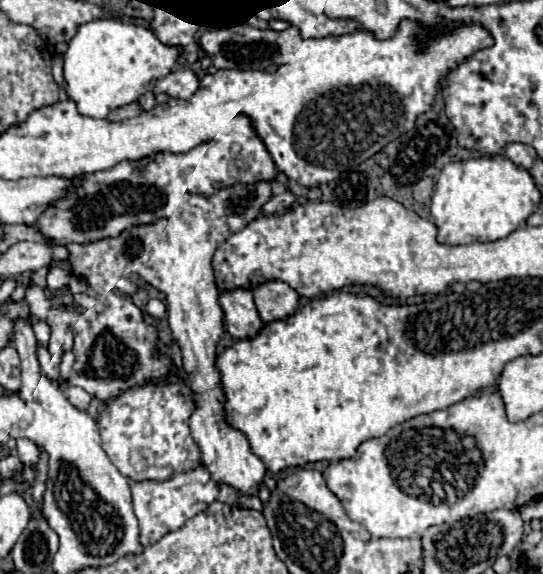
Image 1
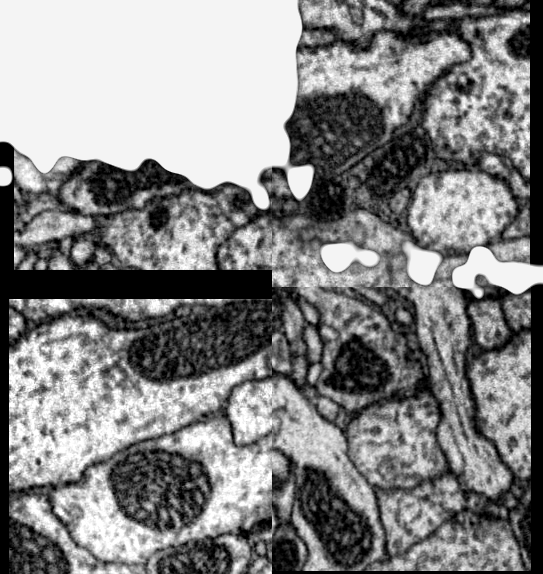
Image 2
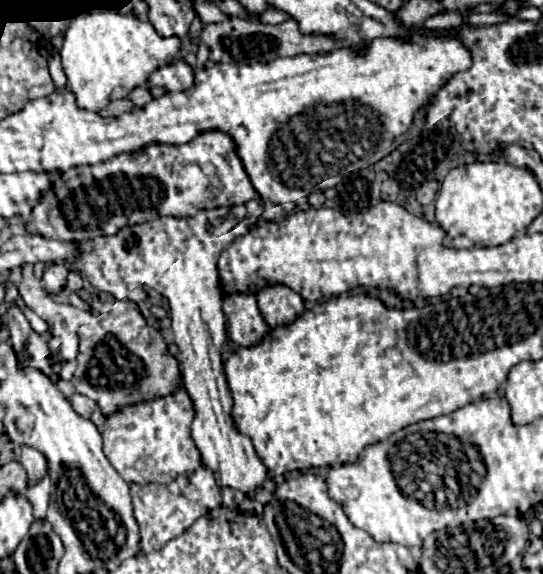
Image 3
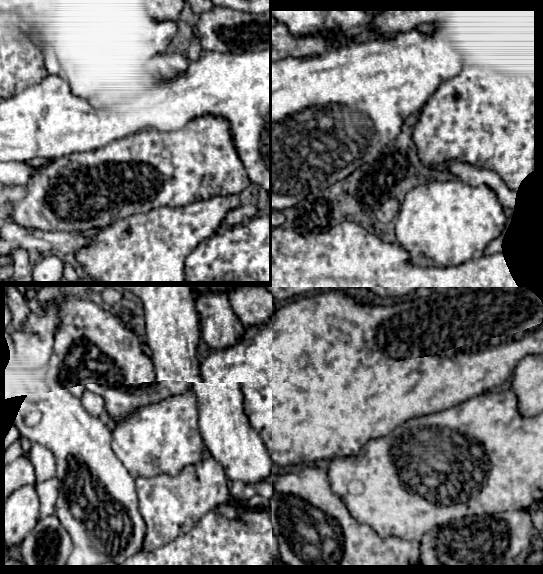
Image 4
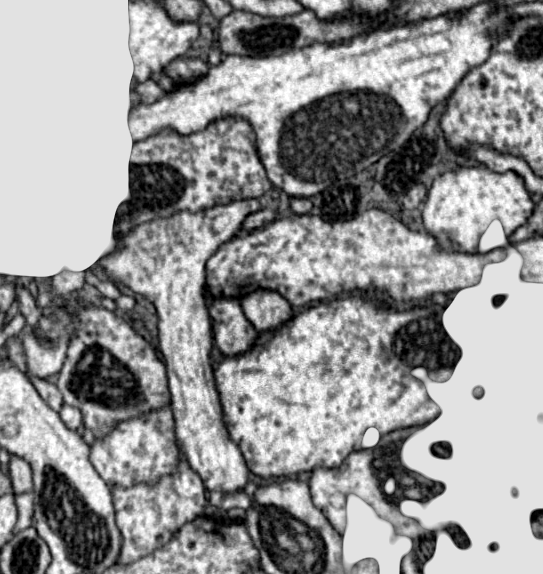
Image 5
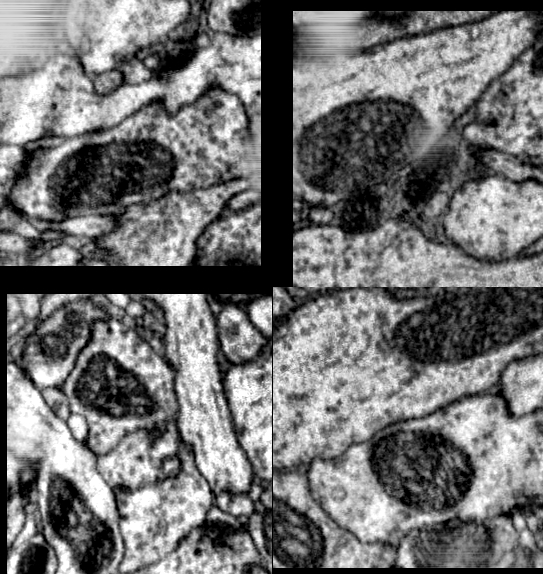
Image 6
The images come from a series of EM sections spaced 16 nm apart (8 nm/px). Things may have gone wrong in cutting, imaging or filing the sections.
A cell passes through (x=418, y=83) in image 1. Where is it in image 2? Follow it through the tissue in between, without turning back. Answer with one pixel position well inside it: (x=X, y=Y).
(x=304, y=117)

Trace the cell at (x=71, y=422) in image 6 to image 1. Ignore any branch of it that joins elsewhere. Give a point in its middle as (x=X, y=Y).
(x=80, y=399)

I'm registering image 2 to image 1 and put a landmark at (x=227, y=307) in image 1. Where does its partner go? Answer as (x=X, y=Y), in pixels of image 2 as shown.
(x=475, y=316)

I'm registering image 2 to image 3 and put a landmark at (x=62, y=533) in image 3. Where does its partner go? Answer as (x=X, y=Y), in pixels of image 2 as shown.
(x=307, y=536)

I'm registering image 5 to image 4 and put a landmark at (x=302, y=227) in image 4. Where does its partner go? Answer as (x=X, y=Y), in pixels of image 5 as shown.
(x=329, y=214)

